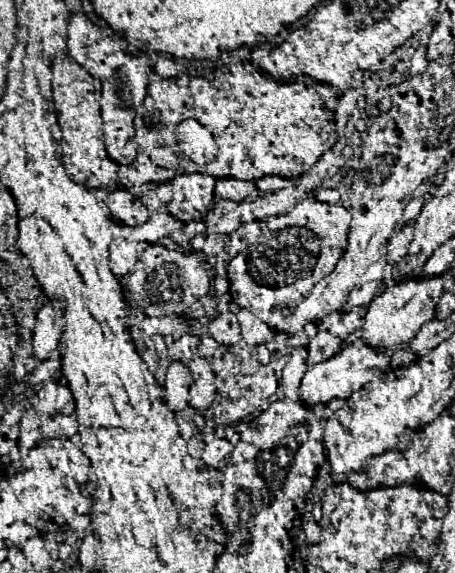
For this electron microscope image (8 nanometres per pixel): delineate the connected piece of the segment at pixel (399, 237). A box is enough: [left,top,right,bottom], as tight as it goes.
[387,229,411,263]

